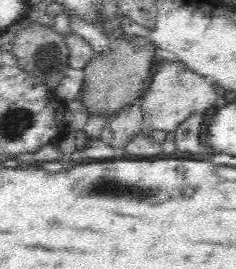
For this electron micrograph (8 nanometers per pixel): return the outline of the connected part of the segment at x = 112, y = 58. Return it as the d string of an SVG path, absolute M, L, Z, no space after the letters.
M121 32L111 38L116 39L116 46L112 44L106 52L94 55L83 68L85 95L81 102L89 108L90 114L114 114L125 108L128 102L141 97L147 89L146 80L150 78L150 68L154 66L158 47L153 42Z

